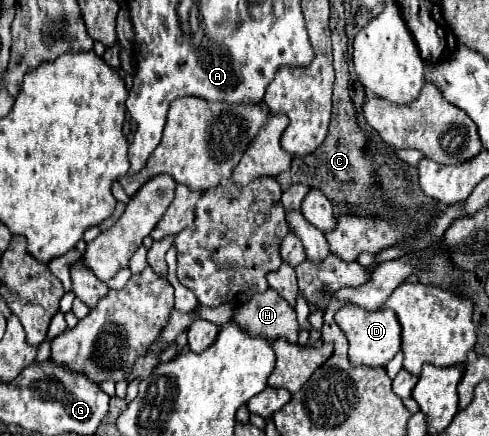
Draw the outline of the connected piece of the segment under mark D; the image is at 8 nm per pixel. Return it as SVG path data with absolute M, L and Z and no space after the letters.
M344 305L334 319L350 343L348 357L352 365L384 367L400 351L400 323L392 311L364 311L356 305Z

